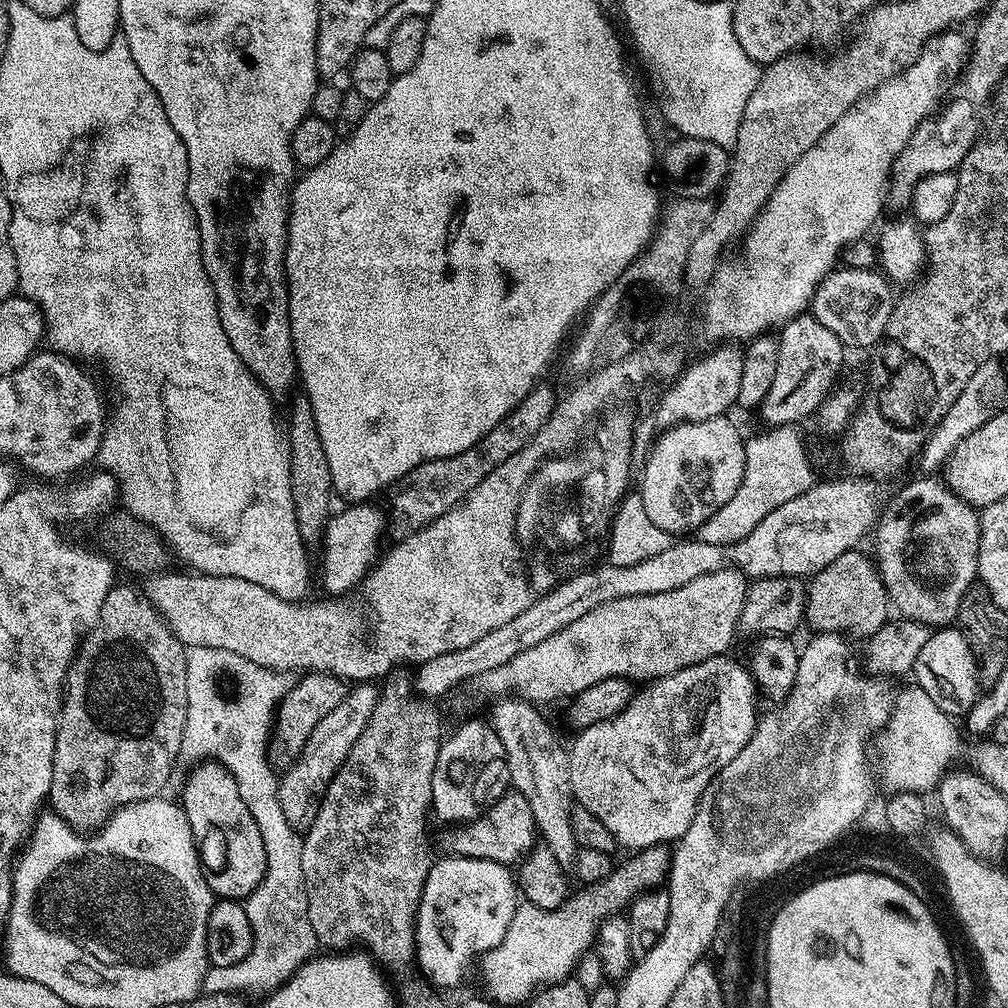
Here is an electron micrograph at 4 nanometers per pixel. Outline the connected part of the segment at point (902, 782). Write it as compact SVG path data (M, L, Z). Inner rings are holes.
M909 683L909 688L904 688L895 693L892 713L887 724L879 733L880 740L880 768L878 764L878 780L888 787L889 793L917 792L928 794L939 785L940 777L953 767L952 764L960 754L960 734L956 730L957 721L947 716L916 683Z

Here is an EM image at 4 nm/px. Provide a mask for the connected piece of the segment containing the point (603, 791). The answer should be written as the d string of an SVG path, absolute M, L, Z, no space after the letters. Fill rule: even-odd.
M727 655L715 656L706 662L686 666L686 670L678 670L669 676L660 676L656 680L645 683L641 687L644 689L641 692L639 689L633 695L632 701L626 706L626 710L622 710L622 714L618 714L606 722L598 722L594 726L583 729L577 735L580 737L573 744L570 744L568 765L570 766L570 782L572 783L572 795L575 803L579 807L590 810L590 814L594 814L594 818L598 818L598 822L602 822L602 826L606 826L606 830L614 836L621 849L654 848L679 840L682 834L686 834L686 830L690 830L690 822L694 818L696 807L706 790L706 786L710 786L712 779L730 762L734 762L734 758L738 758L742 746L746 746L750 742L758 719L758 711L756 712L758 689L752 678L752 673L748 671L747 667L743 663L735 664L734 661L728 659Z

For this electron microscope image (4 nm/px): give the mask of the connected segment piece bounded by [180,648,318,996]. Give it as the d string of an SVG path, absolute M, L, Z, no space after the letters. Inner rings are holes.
M198 648L188 652L188 709L180 760L209 760L222 765L238 784L238 794L242 794L246 810L254 814L254 822L258 822L258 830L262 834L262 846L266 846L266 874L260 885L242 901L246 918L250 918L252 927L252 949L246 958L242 958L242 962L234 962L234 966L209 967L204 975L203 991L210 996L275 990L285 980L291 980L301 964L318 948L314 926L310 926L302 878L304 838L286 822L286 816L278 806L278 778L272 774L274 768L268 759L274 717L290 687L290 680L284 676L287 675L283 671L259 668L254 662L222 648ZM219 672L229 672L236 679L236 688L240 691L236 700L227 700L216 689L216 675Z

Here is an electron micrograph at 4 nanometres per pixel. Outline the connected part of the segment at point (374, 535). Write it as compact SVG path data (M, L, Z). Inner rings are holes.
M368 502L350 504L344 508L329 519L322 539L324 553L320 556L320 580L328 594L344 594L347 588L355 584L357 587L381 551L380 538L384 530L381 510Z

